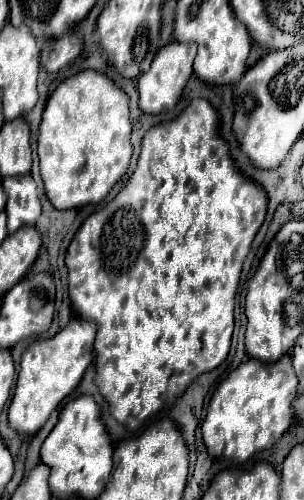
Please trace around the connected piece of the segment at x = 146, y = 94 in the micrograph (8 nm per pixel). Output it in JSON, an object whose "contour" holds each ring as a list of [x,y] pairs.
{"contour":[[[169,43],[165,45],[157,57],[153,59],[153,65],[149,67],[149,71],[145,71],[141,77],[139,77],[139,83],[137,83],[137,91],[139,91],[139,109],[143,113],[151,113],[151,115],[157,115],[157,113],[163,113],[163,111],[169,111],[177,105],[191,73],[193,73],[193,59],[195,59],[195,53],[197,53],[197,45],[193,43]]]}

